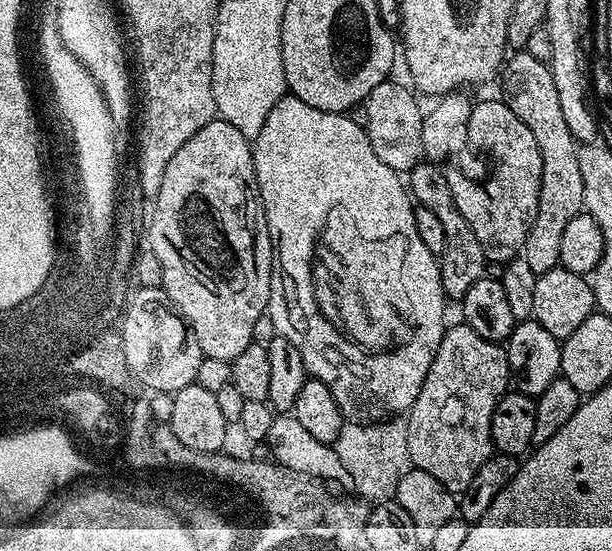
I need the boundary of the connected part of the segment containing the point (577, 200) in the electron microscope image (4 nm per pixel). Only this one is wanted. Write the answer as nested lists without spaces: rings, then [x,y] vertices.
[[[517,50],[504,61],[499,73],[500,80],[501,88],[505,91],[505,104],[515,110],[515,118],[523,118],[523,122],[527,122],[527,130],[535,134],[535,142],[539,142],[539,154],[543,158],[539,206],[523,249],[527,266],[531,266],[531,270],[535,270],[540,278],[547,274],[547,270],[560,265],[559,246],[563,239],[563,229],[585,207],[583,174],[579,172],[577,157],[579,142],[571,130],[567,130],[567,118],[563,118],[563,109],[559,107],[559,93],[555,90],[555,78],[551,78],[548,64],[539,62],[539,58],[531,58],[531,54],[524,50]]]

